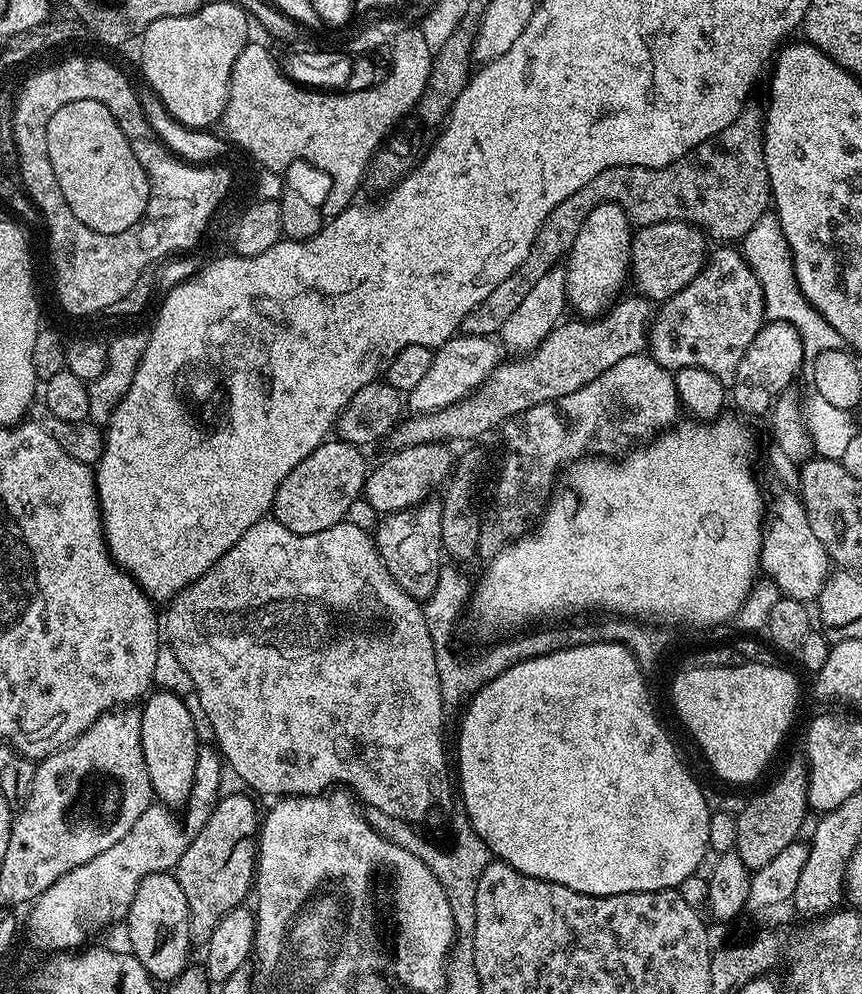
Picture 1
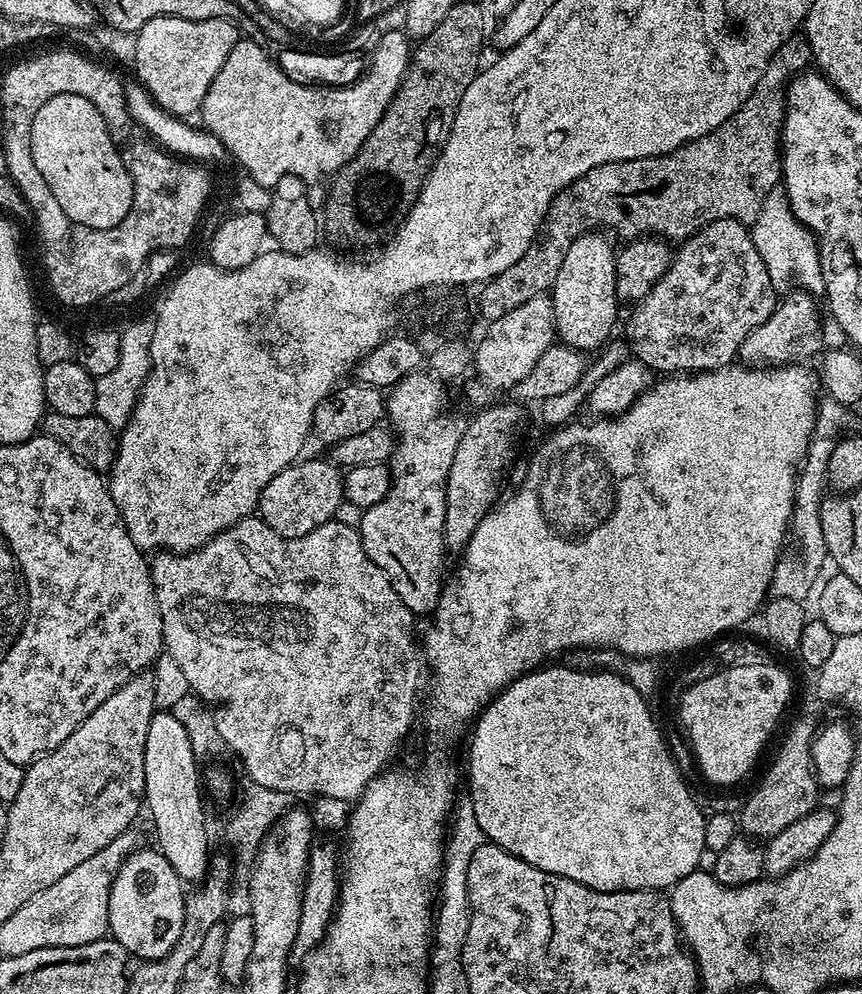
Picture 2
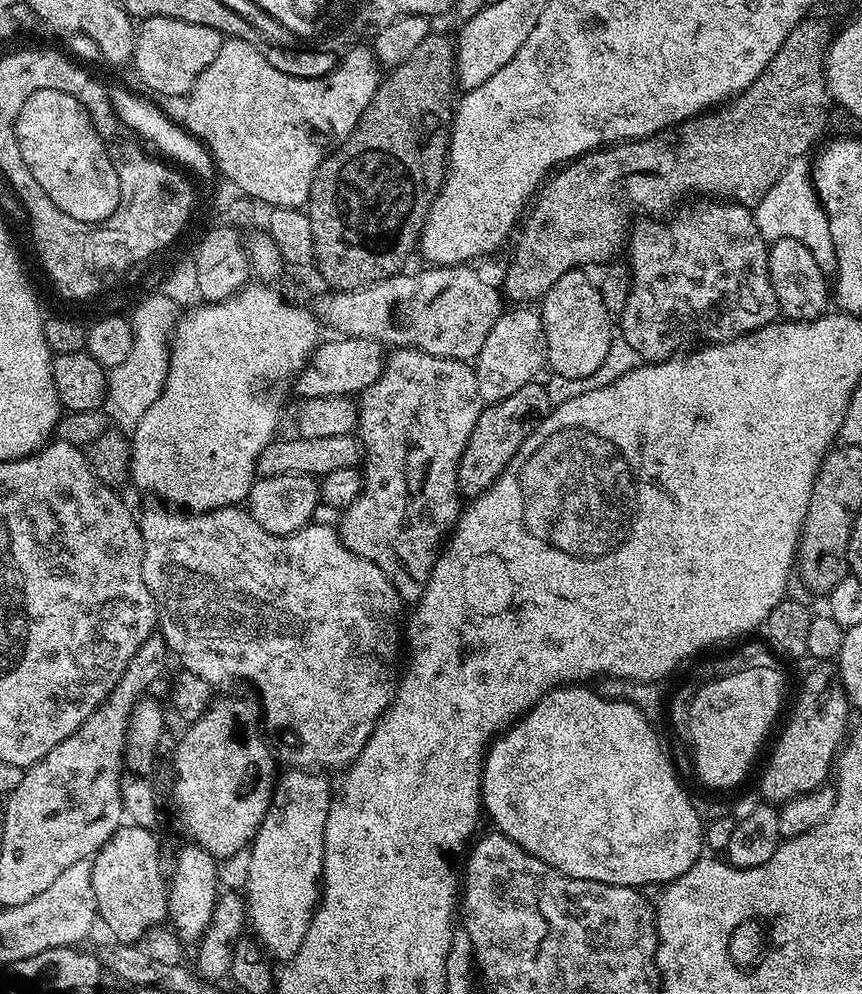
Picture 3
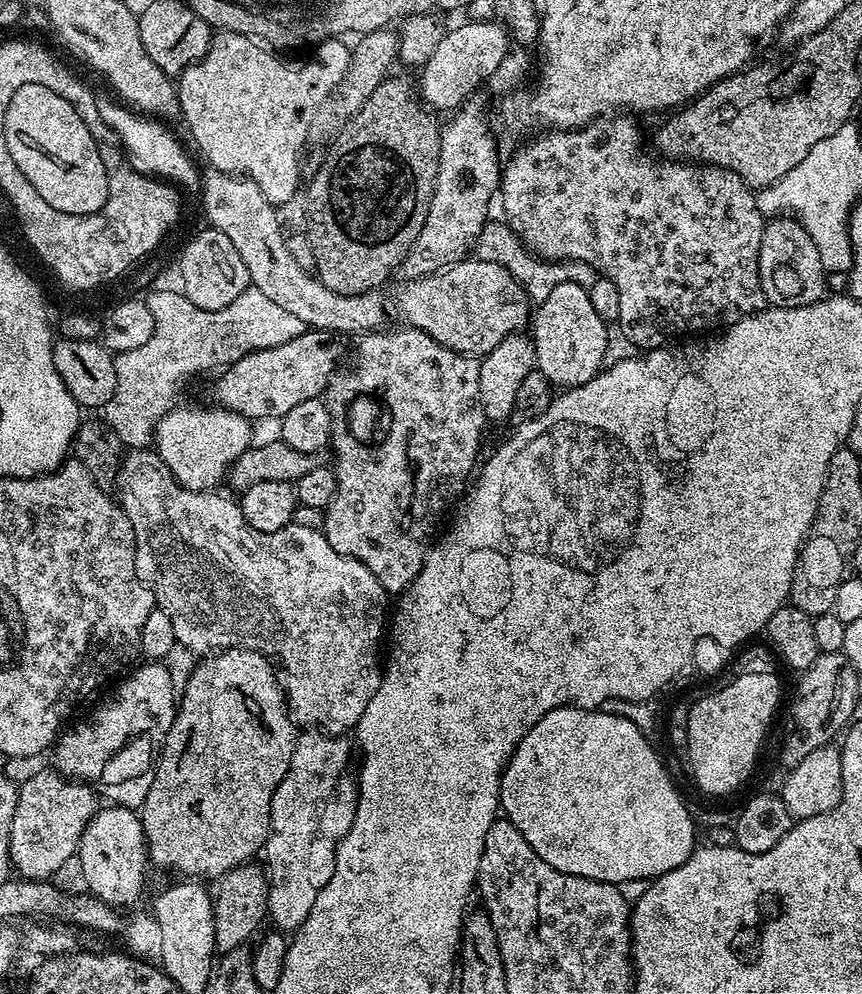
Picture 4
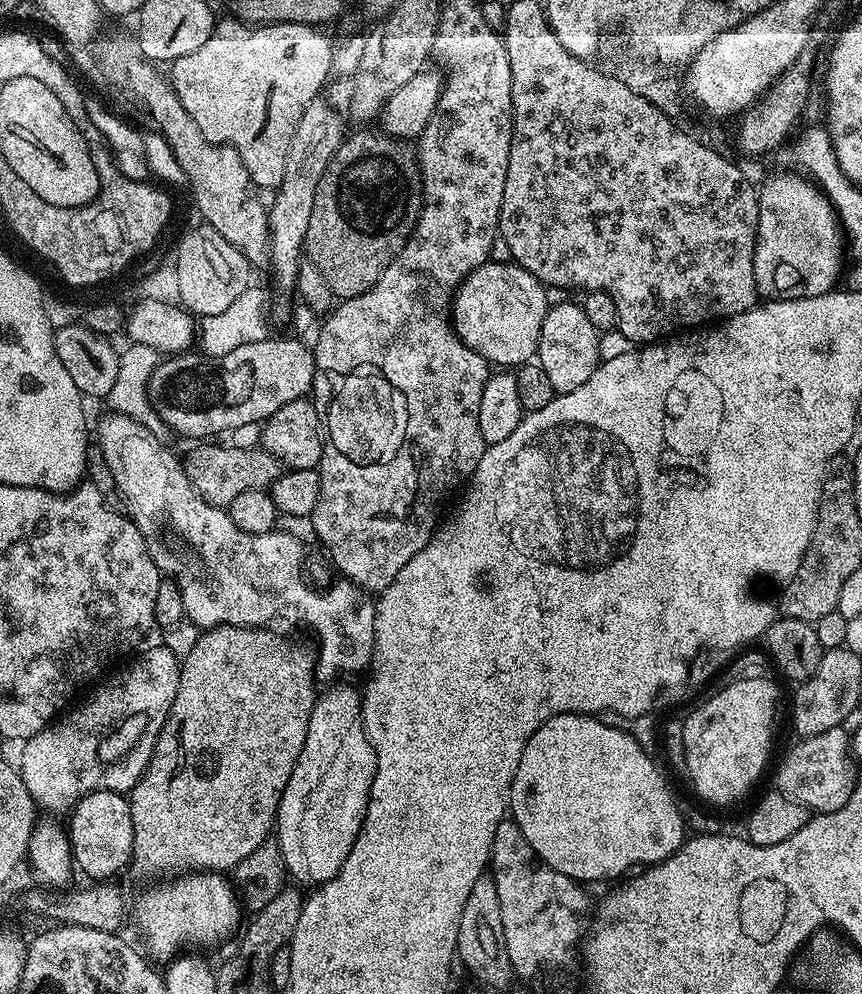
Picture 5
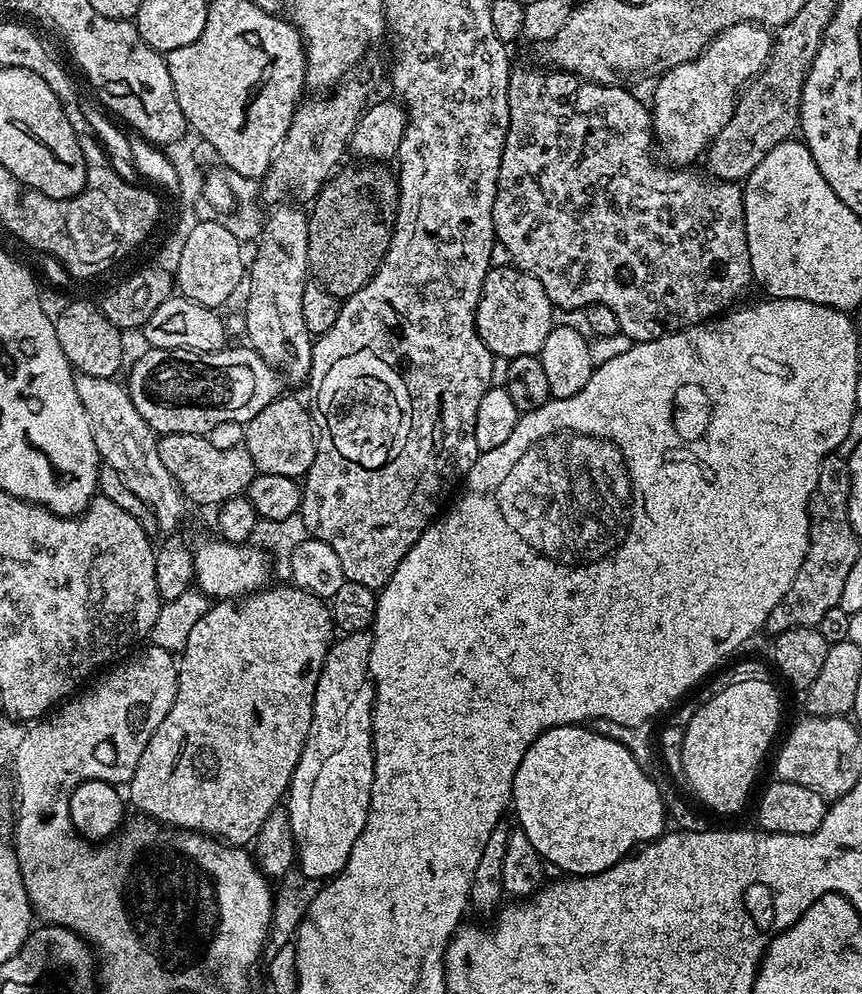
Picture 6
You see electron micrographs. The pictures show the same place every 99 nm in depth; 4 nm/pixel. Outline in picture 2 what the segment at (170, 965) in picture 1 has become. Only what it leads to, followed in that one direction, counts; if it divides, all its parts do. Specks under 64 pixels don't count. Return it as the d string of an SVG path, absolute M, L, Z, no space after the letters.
M141 846L124 859L110 890L108 930L137 961L160 960L178 942L184 921L185 885L155 847Z

